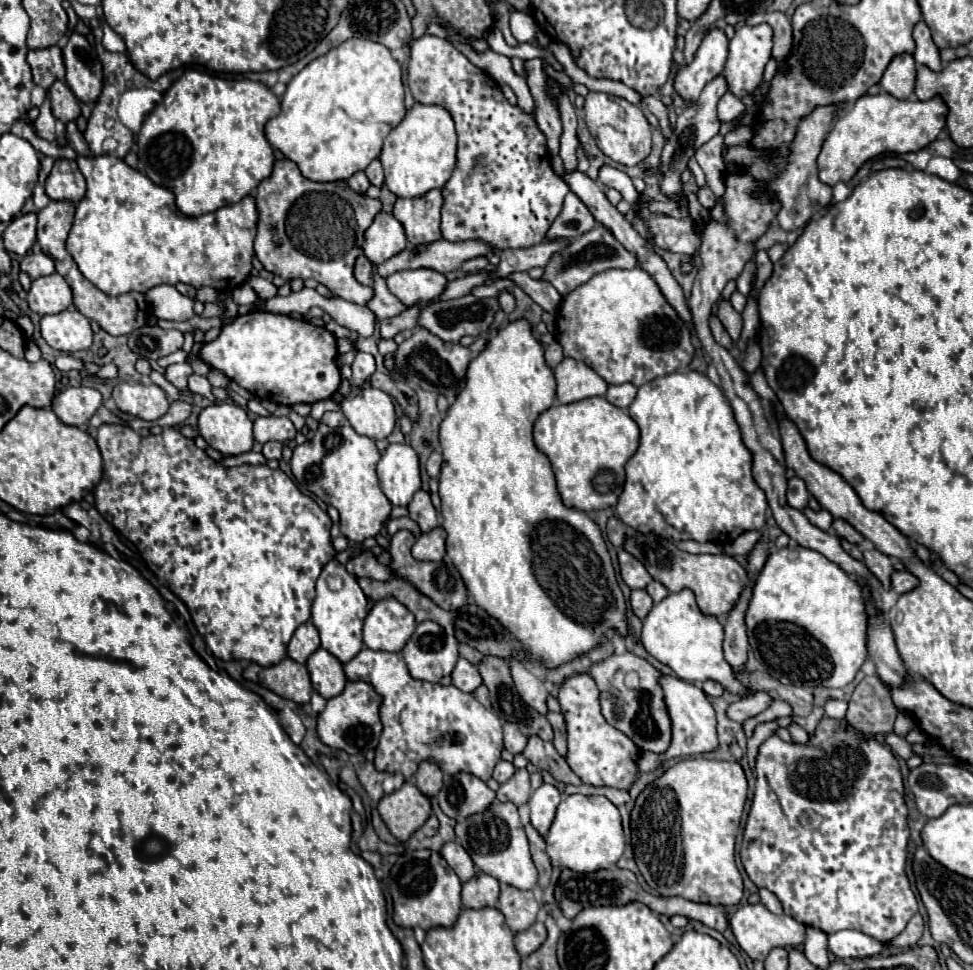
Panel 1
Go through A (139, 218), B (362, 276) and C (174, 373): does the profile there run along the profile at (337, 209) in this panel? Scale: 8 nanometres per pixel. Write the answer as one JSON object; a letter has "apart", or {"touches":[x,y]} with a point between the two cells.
{"A":{"touches":[256,224]},"B":{"touches":[355,276]},"C":"apart"}

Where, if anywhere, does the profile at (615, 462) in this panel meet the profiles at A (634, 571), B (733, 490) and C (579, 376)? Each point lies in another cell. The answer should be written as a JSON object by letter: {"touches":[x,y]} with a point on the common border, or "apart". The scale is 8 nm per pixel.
{"A":"apart","B":{"touches":[631,456]},"C":{"touches":[580,400]}}

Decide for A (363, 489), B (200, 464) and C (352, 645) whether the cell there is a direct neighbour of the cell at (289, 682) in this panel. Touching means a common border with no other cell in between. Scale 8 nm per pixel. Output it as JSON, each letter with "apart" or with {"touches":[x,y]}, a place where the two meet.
{"A":"apart","B":{"touches":[266,666]},"C":"apart"}

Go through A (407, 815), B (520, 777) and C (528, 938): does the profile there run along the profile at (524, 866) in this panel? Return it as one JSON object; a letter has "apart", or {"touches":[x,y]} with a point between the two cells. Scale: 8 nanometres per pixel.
{"A":"apart","B":{"touches":[506,801]},"C":"apart"}

